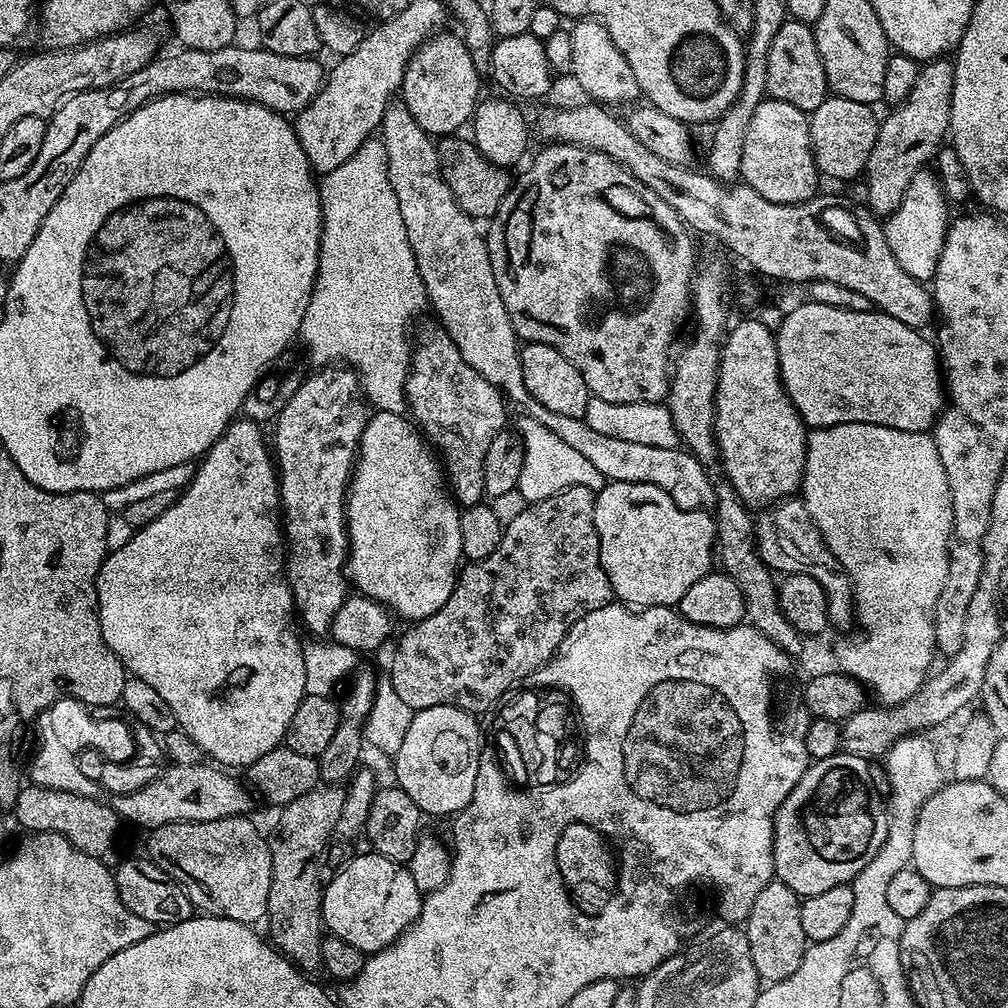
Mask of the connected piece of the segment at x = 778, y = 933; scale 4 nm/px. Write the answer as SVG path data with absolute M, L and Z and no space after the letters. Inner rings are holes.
M773 878L766 886L766 890L762 890L762 894L758 894L758 899L755 900L754 906L750 910L746 921L746 935L750 942L750 958L754 962L754 970L760 975L761 981L775 982L790 978L790 974L794 974L794 970L798 970L798 966L802 962L806 941L802 934L800 902L801 897L796 896L794 890L790 890L790 886Z

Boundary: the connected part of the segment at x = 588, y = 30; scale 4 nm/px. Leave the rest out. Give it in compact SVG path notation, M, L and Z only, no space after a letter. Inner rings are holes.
M580 18L573 24L576 25L571 25L570 28L574 42L574 66L570 73L571 79L574 78L580 83L581 90L588 95L585 97L601 105L631 105L641 95L638 78L634 78L634 70L630 70L630 62L626 62L618 46L614 46L606 26L602 26L595 18Z

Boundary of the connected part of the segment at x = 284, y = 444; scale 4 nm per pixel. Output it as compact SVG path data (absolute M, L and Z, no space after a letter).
M324 366L313 376L312 373L305 375L302 386L294 390L294 398L286 402L285 408L274 420L274 460L278 465L282 532L286 537L286 575L292 591L292 603L298 609L299 623L301 620L305 630L312 632L308 634L316 638L324 638L331 633L334 614L338 614L350 595L346 571L348 520L344 516L344 497L348 494L348 482L352 479L356 454L369 415L369 405L362 399L361 377L348 366Z

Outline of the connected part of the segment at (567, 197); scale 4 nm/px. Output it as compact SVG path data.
M557 144L544 146L544 149L532 160L532 165L509 188L506 198L498 210L490 217L486 239L493 267L494 280L501 292L502 302L509 312L513 330L521 341L529 344L554 346L582 374L589 393L602 398L602 402L619 404L659 404L667 401L670 383L670 365L674 360L674 345L680 327L690 316L692 303L692 282L694 269L697 267L696 252L692 249L693 237L679 214L671 208L654 190L650 190L614 158L602 154L593 148L583 148L581 144Z

